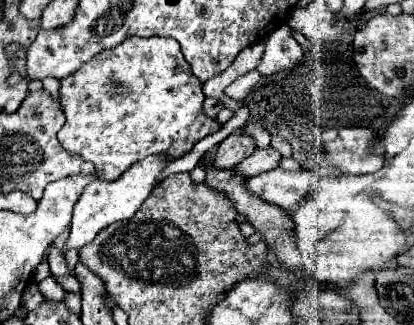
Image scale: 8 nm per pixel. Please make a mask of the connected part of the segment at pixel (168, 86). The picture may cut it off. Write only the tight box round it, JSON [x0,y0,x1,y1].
[59,36,221,180]

